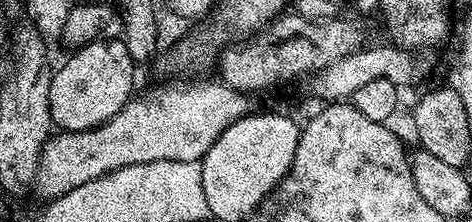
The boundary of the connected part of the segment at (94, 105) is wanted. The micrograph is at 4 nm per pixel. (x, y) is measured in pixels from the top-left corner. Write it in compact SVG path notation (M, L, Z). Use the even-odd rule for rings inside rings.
M98 40L89 42L86 46L76 47L73 54L58 70L52 71L49 80L49 117L52 125L61 132L76 132L79 130L94 130L117 113L134 97L133 69L135 63L131 52L127 52L124 41L105 42Z

